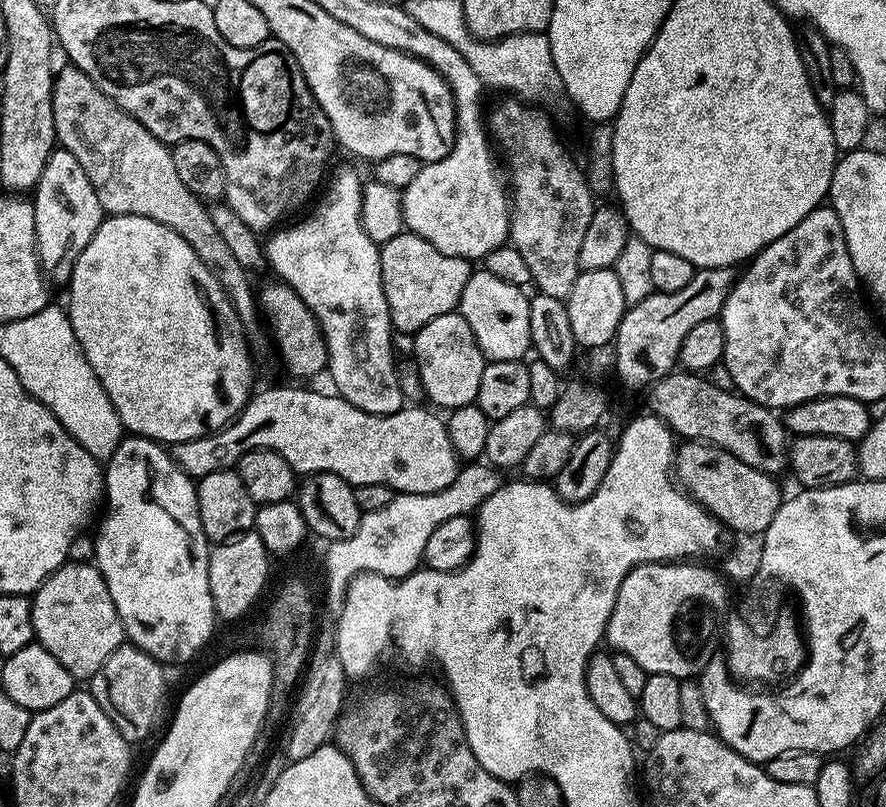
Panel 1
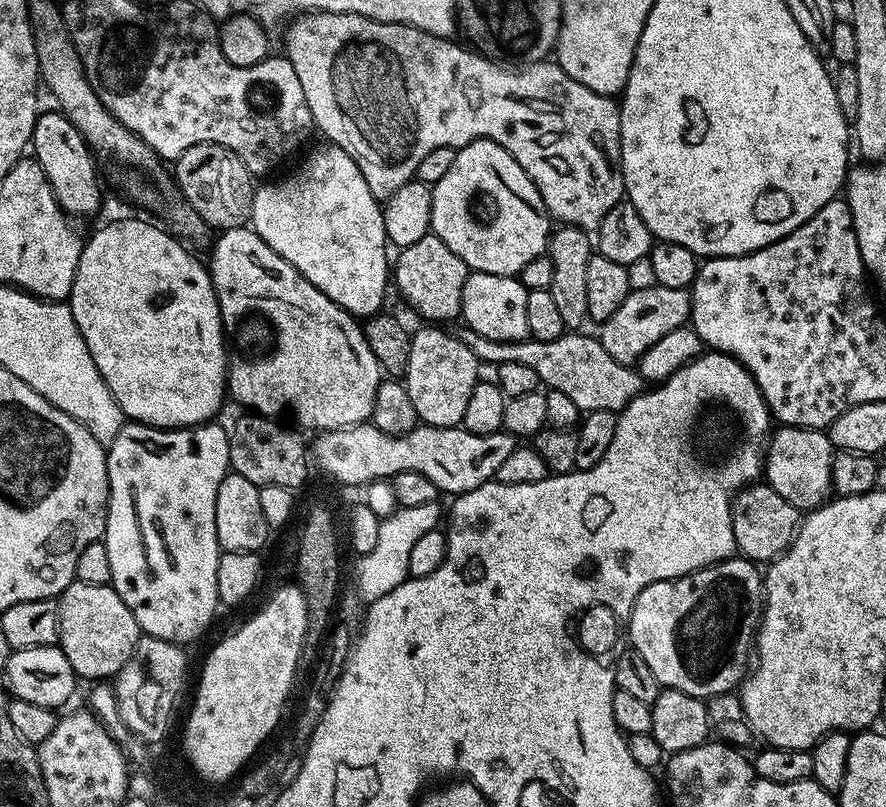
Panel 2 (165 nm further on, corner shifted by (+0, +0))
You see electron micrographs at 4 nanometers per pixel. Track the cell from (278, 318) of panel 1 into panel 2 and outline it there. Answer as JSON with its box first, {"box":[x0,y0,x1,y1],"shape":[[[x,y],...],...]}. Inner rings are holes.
{"box":[206,227,382,429],"shape":[[[251,227],[225,228],[217,236],[220,237],[212,248],[212,261],[207,261],[206,267],[216,291],[227,340],[227,395],[245,404],[248,407],[245,409],[269,418],[279,417],[283,408],[289,408],[301,429],[352,428],[371,421],[382,373],[378,358],[374,358],[364,337],[361,321],[326,298],[282,254],[274,254]]]}

